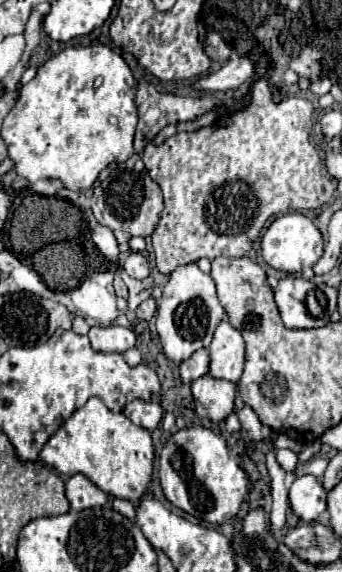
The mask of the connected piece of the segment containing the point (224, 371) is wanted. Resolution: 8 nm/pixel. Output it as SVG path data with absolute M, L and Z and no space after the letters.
M226 317L216 327L208 353L210 353L208 375L214 379L238 383L244 369L244 339L240 337L240 333L236 333L236 329L232 329Z

